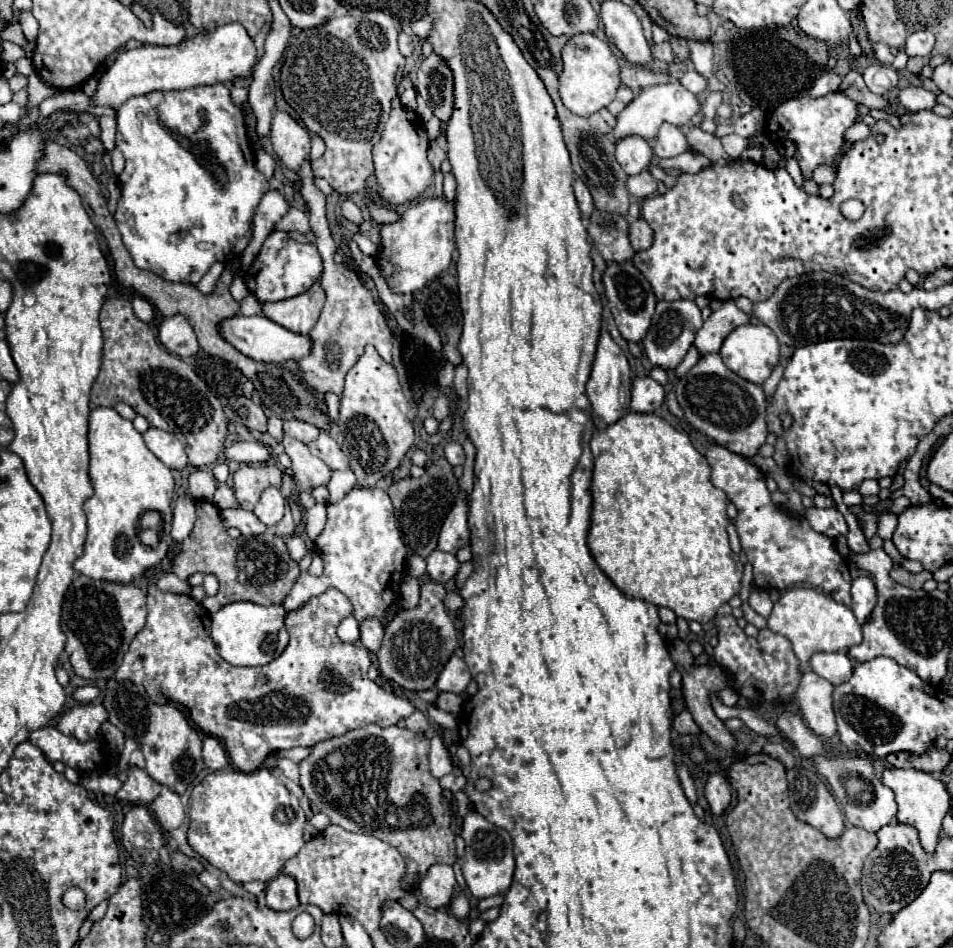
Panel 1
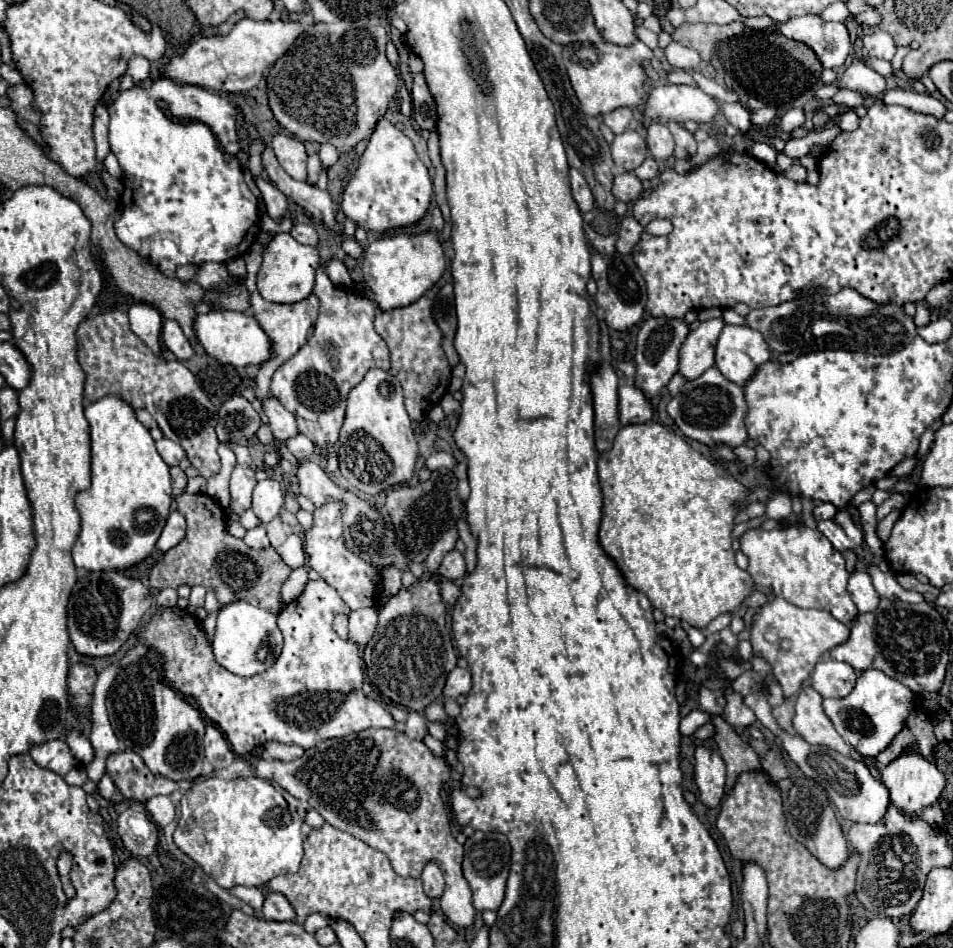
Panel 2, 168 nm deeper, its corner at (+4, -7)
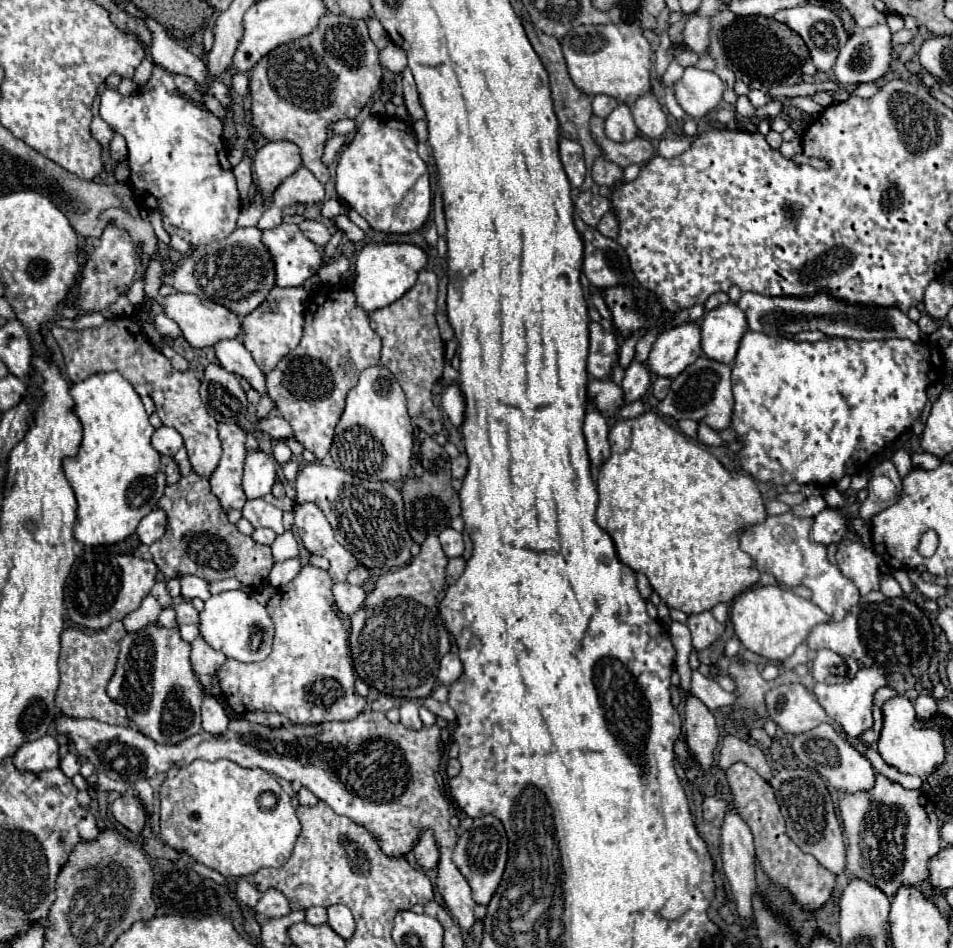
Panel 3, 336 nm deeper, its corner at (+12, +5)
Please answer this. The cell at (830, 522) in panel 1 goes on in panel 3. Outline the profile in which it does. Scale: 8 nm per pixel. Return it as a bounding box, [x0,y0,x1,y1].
[811,508,847,546]

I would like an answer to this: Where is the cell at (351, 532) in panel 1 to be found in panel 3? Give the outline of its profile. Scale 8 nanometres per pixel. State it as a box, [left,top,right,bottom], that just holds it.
[293,504,357,582]

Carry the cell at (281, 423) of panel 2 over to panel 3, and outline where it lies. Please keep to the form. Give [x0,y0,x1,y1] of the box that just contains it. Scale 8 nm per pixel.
[213,340,265,394]

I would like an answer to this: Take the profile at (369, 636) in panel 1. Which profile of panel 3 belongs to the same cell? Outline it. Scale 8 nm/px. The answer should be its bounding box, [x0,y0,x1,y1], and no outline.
[333,582,365,614]

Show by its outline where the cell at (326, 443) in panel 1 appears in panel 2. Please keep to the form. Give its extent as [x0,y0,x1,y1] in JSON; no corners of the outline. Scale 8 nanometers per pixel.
[287,434,317,460]

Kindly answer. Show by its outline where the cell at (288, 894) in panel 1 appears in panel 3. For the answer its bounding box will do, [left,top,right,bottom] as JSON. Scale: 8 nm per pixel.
[255,890,291,918]

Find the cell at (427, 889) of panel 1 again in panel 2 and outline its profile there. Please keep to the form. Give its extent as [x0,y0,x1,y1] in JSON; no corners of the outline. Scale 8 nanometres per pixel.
[421,864,445,900]

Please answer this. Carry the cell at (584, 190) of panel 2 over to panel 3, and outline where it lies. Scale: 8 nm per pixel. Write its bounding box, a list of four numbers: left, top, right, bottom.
[559,138,585,188]

